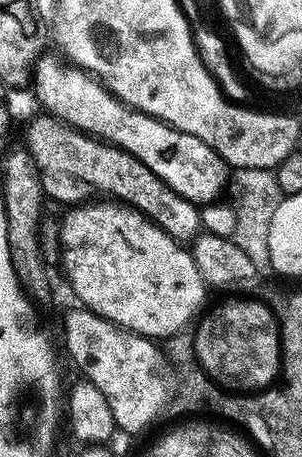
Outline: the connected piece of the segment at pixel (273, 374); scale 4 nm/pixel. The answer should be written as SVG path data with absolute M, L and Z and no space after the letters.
M236 299L205 312L197 325L193 334L196 359L220 387L233 393L261 392L279 378L281 330L272 307L260 301Z

